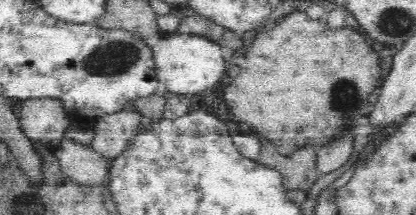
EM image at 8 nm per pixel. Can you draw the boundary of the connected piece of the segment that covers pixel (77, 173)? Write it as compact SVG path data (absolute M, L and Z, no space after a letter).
M64 138L56 146L56 156L63 174L77 185L98 186L107 182L111 160L102 157L92 146Z

